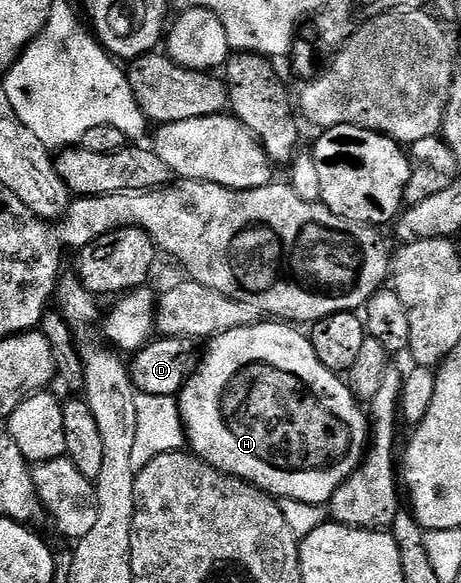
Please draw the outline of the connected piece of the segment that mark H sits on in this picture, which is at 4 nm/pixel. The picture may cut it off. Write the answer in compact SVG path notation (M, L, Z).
M260 322L229 330L202 349L199 367L177 397L185 440L194 455L217 470L248 480L273 497L323 506L362 464L369 420L346 383L321 366L310 339L302 336L298 327L287 322L267 323L271 324Z

